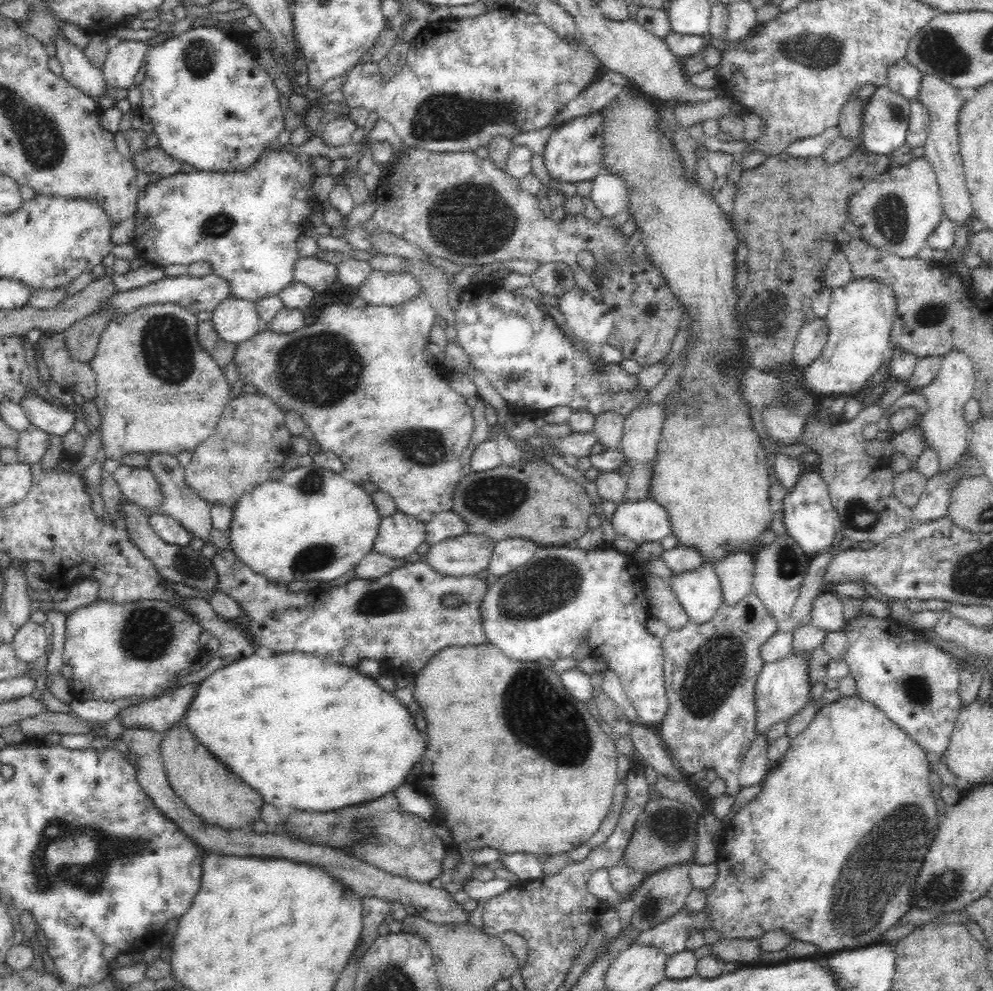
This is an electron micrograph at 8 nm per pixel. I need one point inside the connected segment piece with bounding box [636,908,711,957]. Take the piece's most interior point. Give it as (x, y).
(669, 936)

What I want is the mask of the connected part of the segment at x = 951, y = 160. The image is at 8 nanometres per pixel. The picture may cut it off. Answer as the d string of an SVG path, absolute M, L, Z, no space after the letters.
M922 75L917 101L924 105L930 115L930 130L924 144L924 157L932 165L937 176L943 204L943 216L958 225L969 226L974 218L970 191L966 188L966 175L960 139L958 139L958 112L969 98L969 92L958 89L934 75Z

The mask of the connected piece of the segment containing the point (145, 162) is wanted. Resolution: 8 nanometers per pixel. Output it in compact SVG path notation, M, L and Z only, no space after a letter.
M160 146L150 147L138 154L133 154L131 163L137 172L146 172L148 175L160 174L161 178L186 169L182 162L168 156Z

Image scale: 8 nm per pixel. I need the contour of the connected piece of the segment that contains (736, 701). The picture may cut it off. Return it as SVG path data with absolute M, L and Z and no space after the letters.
M754 592L734 606L723 606L708 621L688 621L682 628L670 629L661 642L664 649L664 687L668 695L668 712L657 726L666 752L676 768L688 778L700 769L716 771L718 778L726 781L725 794L735 796L740 790L739 770L746 751L756 734L756 680L762 672L764 661L760 646L778 631L778 621L770 615L760 597Z

